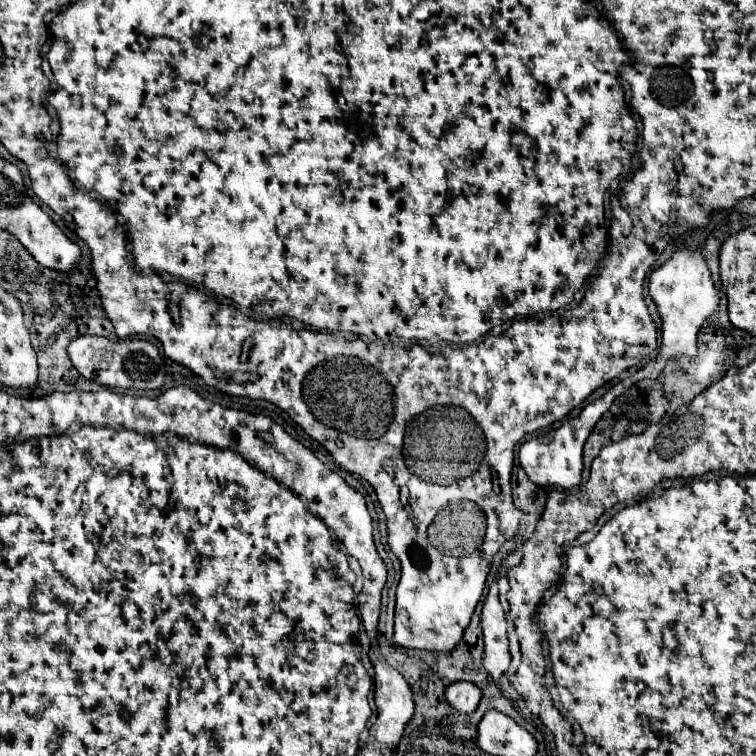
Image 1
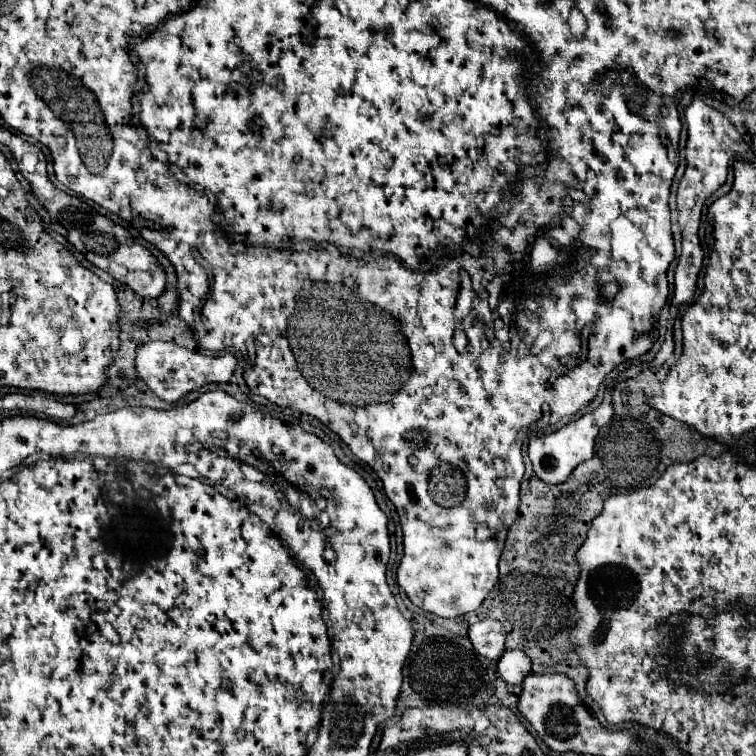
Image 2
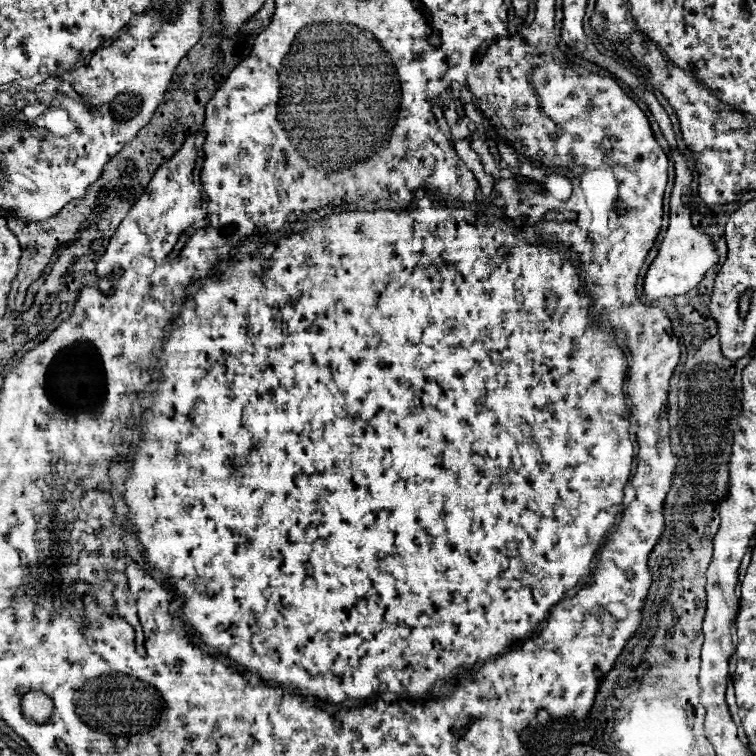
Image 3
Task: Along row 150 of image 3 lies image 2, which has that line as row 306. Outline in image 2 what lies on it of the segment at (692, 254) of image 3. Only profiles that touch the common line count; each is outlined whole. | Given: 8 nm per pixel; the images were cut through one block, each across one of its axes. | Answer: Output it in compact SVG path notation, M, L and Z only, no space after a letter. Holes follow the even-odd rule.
M700 98L692 100L692 104L684 112L684 118L688 126L688 144L686 144L686 172L680 180L678 196L676 196L678 224L682 228L682 254L676 266L676 282L674 282L674 298L672 298L674 310L686 304L696 292L696 278L702 268L702 248L698 240L698 228L700 228L704 202L726 182L730 160L736 156L748 159L752 153L751 148L748 148L748 144L738 134L738 130L730 124L730 120L724 118L724 114L720 114L718 110L706 106Z

